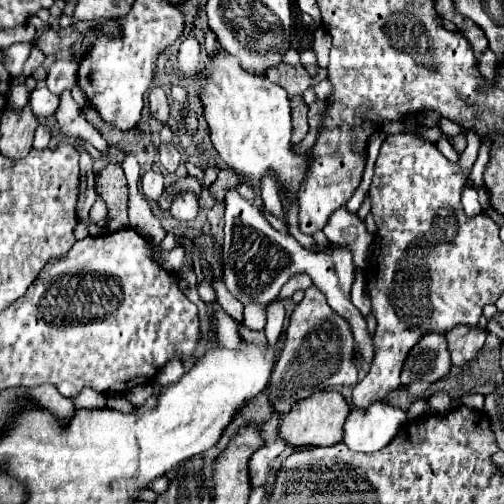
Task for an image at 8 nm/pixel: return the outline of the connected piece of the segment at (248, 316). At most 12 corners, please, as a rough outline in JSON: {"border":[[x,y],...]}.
{"border":[[268,304],[244,306],[242,324],[264,330]]}

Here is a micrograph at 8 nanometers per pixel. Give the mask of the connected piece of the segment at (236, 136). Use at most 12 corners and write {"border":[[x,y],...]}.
{"border":[[218,50],[198,98],[226,166],[298,192],[286,90]]}

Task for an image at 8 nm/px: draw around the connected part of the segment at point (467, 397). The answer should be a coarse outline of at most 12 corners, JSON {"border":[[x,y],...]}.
{"border":[[465,393],[461,405],[482,411],[484,395]]}

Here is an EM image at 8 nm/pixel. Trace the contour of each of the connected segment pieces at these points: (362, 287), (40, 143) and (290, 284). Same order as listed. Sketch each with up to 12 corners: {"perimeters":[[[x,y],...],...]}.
{"perimeters":[[[356,270],[352,286],[352,304],[366,318],[370,298],[366,292],[362,270]],[[40,124],[34,148],[44,150],[50,142],[50,128]],[[306,274],[292,276],[280,292],[280,298],[292,298],[296,290],[312,284]]]}

